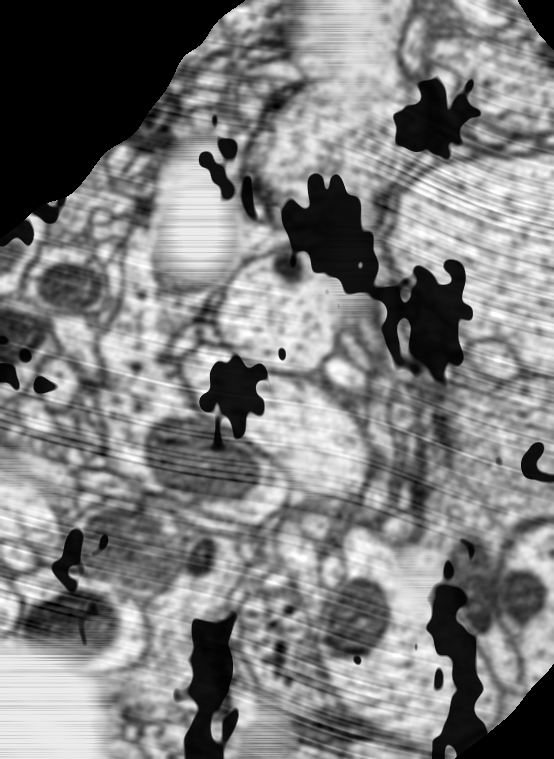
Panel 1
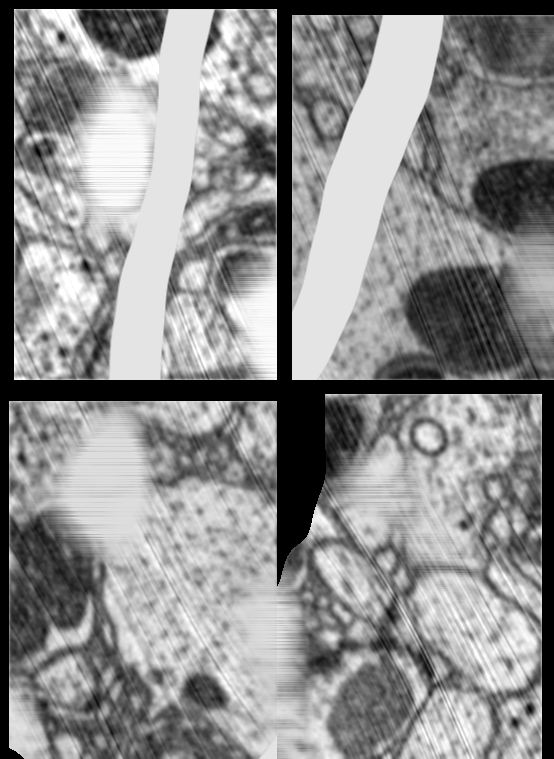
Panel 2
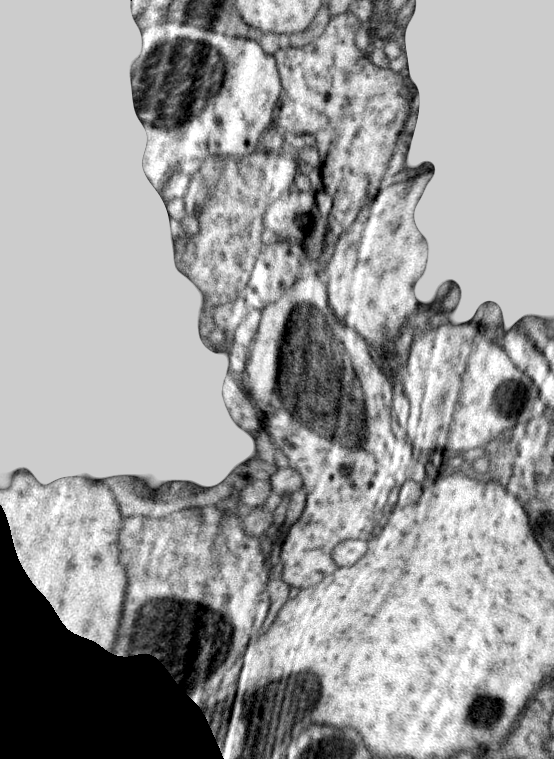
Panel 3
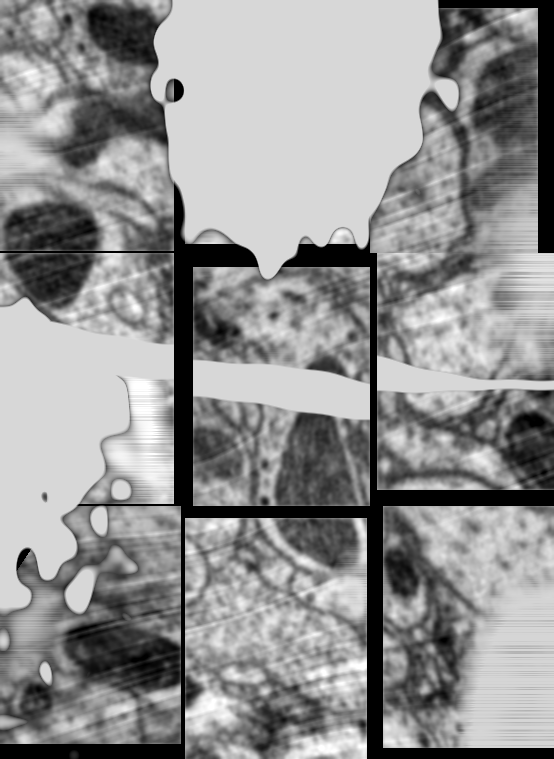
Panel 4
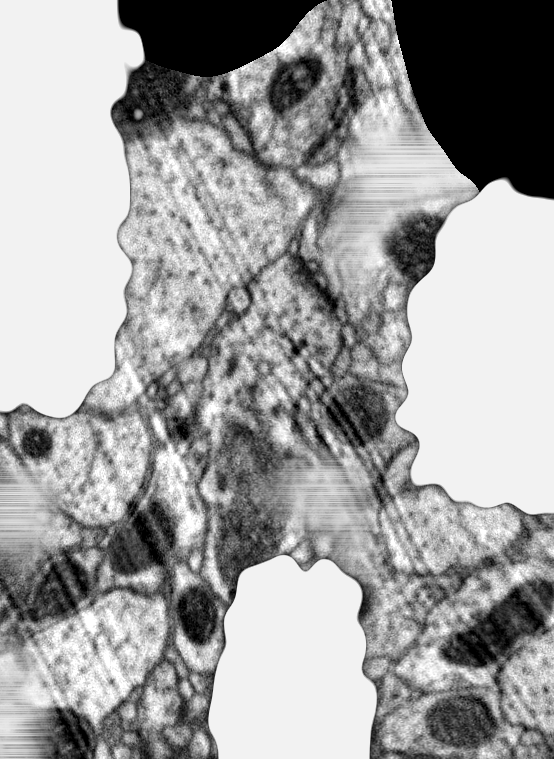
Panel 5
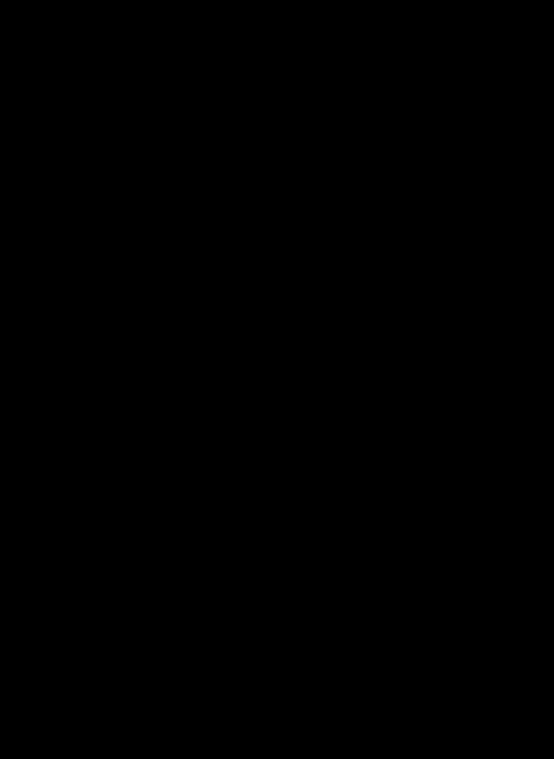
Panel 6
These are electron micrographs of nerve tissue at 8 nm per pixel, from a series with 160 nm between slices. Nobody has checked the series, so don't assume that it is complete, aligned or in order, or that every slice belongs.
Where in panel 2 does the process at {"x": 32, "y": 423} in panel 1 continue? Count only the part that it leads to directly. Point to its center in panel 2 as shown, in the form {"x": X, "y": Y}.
{"x": 386, "y": 460}

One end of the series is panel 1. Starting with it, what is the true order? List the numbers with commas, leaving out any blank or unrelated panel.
1, 2, 3, 4, 5

